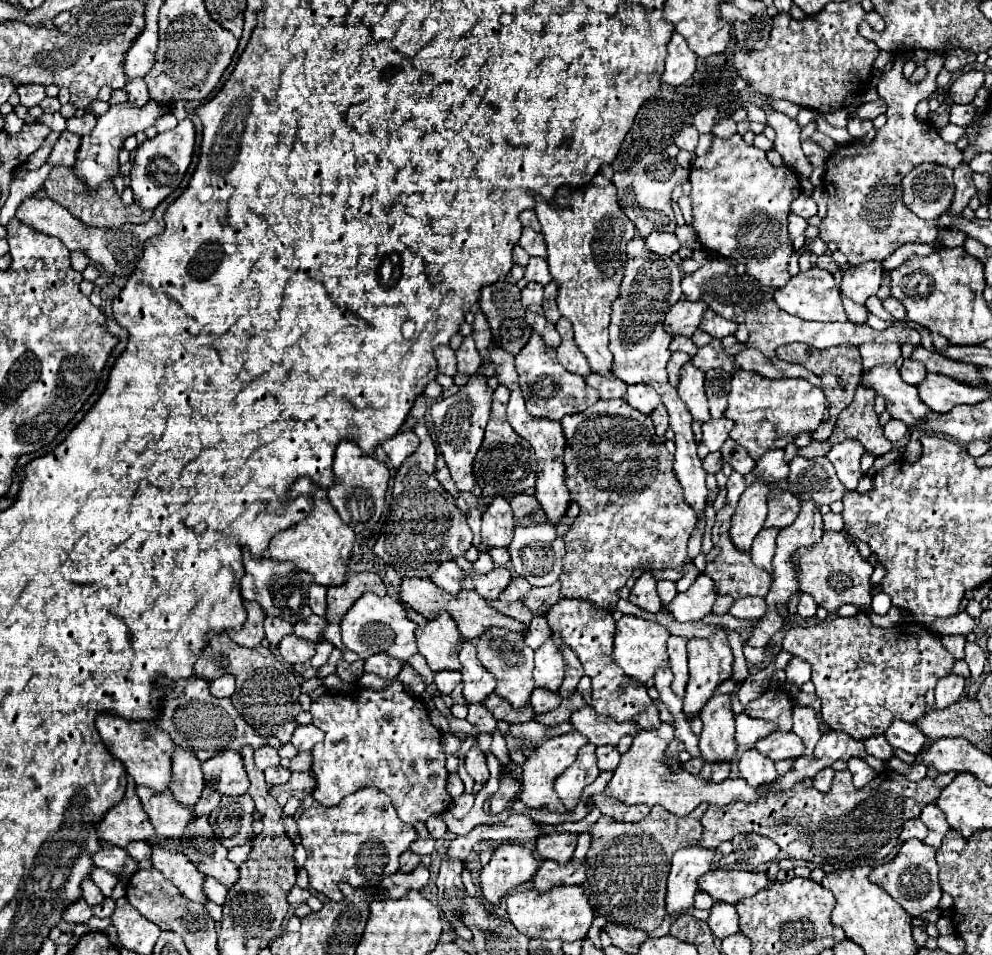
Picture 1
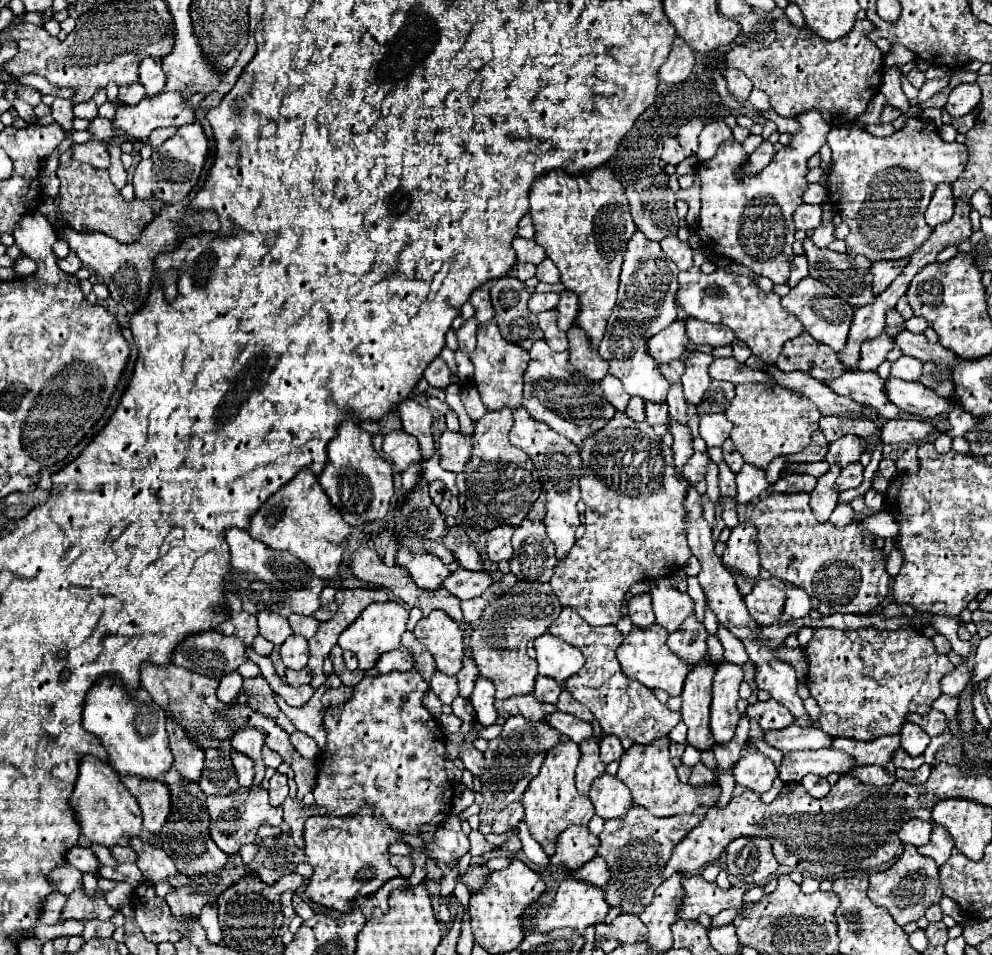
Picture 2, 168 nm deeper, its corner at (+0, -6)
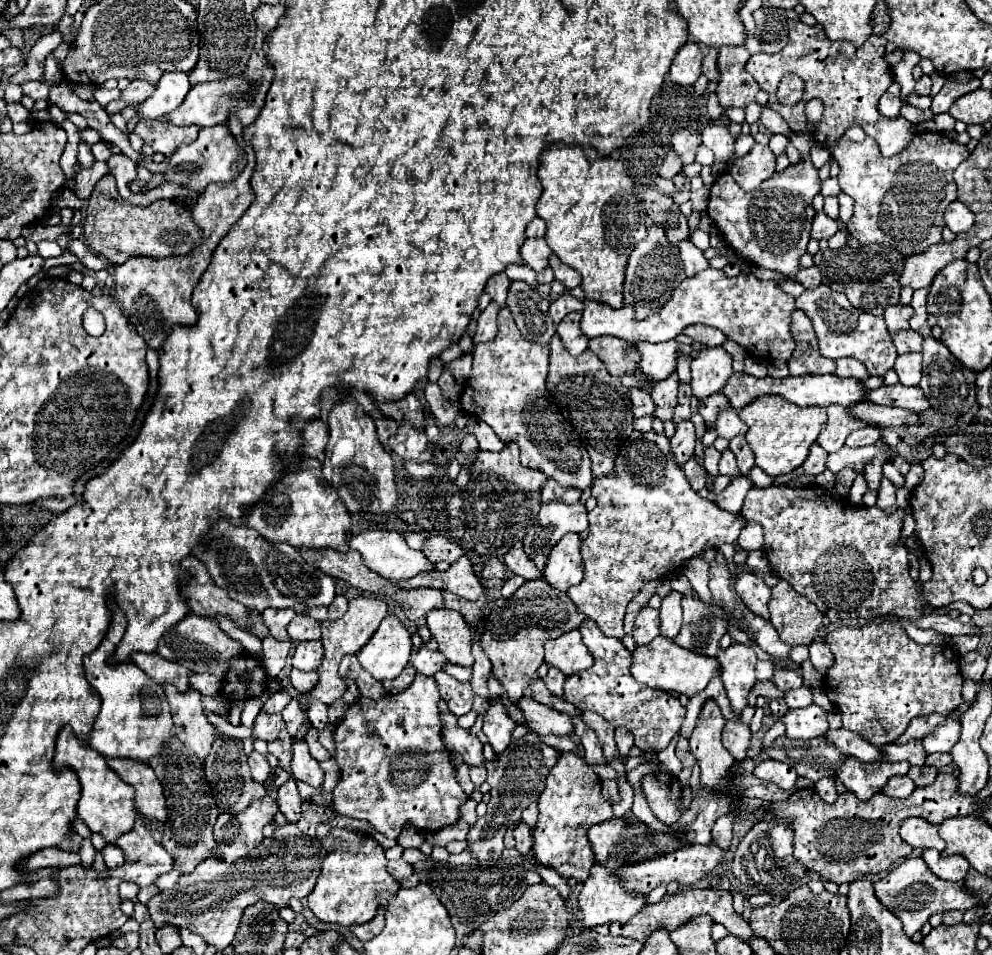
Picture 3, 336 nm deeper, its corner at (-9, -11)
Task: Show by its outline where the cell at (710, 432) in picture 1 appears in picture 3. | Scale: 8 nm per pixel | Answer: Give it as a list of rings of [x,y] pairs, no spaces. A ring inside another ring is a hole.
[[[734,408],[722,410],[714,428],[716,428],[716,434],[726,440],[736,438],[736,436],[744,436],[748,430],[748,426],[738,418],[738,412]]]

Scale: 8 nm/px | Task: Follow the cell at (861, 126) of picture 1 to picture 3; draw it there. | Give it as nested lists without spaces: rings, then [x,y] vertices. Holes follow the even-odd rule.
[[[892,82],[890,88],[884,92],[884,96],[880,98],[878,110],[886,118],[896,118],[898,112],[900,112],[900,108],[902,108],[902,102],[900,102],[900,86],[898,86],[898,82]]]

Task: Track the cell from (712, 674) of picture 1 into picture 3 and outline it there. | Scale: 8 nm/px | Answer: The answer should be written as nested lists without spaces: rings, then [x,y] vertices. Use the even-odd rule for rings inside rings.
[[[706,700],[690,736],[690,748],[702,770],[702,784],[708,790],[722,790],[730,778],[730,766],[734,764],[732,754],[722,746],[724,724],[726,718],[716,700]]]

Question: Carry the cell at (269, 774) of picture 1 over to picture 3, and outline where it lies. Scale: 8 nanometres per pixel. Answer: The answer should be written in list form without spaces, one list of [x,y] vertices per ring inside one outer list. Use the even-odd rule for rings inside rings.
[[[290,778],[286,784],[282,784],[282,786],[276,790],[276,796],[278,796],[276,800],[278,800],[280,812],[282,812],[290,822],[298,822],[302,800],[300,800],[296,782]]]

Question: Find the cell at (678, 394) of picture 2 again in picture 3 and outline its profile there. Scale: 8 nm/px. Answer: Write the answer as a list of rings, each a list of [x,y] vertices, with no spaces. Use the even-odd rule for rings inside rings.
[[[680,420],[676,424],[676,434],[670,438],[670,450],[674,452],[676,462],[680,466],[692,458],[694,444],[696,444],[696,430],[692,420]]]

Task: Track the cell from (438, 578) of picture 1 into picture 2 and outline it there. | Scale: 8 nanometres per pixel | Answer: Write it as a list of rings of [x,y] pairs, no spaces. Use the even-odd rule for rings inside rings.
[[[399,549],[395,553],[395,565],[405,569],[407,575],[421,587],[421,589],[439,589],[441,581],[449,577],[449,569],[443,561],[431,553],[417,553],[411,549]]]

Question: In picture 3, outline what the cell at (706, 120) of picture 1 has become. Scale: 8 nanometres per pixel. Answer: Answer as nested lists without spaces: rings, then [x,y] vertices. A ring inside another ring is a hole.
[[[692,128],[678,130],[672,136],[672,148],[682,156],[684,164],[692,164],[696,158],[696,152],[700,148],[700,134]]]

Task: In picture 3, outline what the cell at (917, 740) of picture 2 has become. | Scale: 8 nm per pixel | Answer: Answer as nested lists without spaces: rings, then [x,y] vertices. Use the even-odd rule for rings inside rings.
[[[948,718],[948,722],[940,726],[934,734],[928,734],[926,738],[922,738],[922,744],[926,754],[950,752],[952,746],[958,742],[958,738],[960,738],[960,722],[954,722],[952,718]]]

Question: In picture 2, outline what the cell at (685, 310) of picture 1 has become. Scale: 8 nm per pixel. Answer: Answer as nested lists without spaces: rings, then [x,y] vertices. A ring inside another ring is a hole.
[[[673,321],[667,329],[653,335],[647,341],[647,351],[657,363],[669,363],[683,355],[683,347],[689,341],[683,321]]]

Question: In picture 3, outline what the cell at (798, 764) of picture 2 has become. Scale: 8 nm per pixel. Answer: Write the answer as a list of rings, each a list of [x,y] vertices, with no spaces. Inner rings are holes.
[[[850,756],[838,766],[836,780],[842,782],[860,800],[868,800],[872,794],[882,790],[886,778],[904,776],[908,768],[910,768],[908,762],[874,762],[866,766],[866,762],[858,762],[856,758]]]

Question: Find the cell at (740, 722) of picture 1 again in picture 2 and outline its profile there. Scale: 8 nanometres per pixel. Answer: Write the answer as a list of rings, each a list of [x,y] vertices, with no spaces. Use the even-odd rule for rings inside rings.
[[[791,725],[789,729],[779,729],[777,733],[765,733],[765,741],[779,751],[823,749],[823,747],[831,747],[833,735],[811,725],[809,727]]]

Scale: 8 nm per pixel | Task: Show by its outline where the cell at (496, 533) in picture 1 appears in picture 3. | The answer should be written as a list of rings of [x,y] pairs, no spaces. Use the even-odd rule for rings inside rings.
[[[516,542],[516,544],[510,548],[510,552],[504,556],[504,564],[506,564],[514,574],[524,576],[526,580],[536,580],[536,578],[540,578],[540,572],[536,570],[534,562],[528,560],[528,556],[524,554],[522,542]]]

